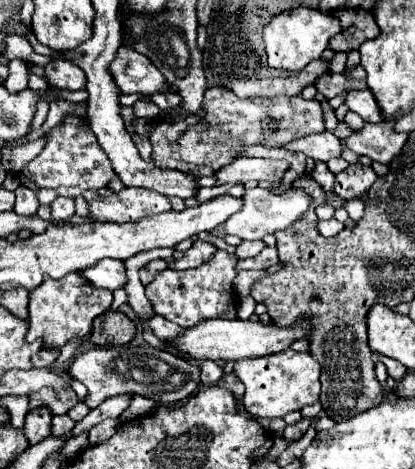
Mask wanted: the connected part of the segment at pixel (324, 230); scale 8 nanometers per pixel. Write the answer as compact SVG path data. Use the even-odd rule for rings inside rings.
M330 218L330 220L320 220L318 222L318 230L322 236L330 238L330 236L336 236L340 230L344 230L344 224L338 222L336 218Z

